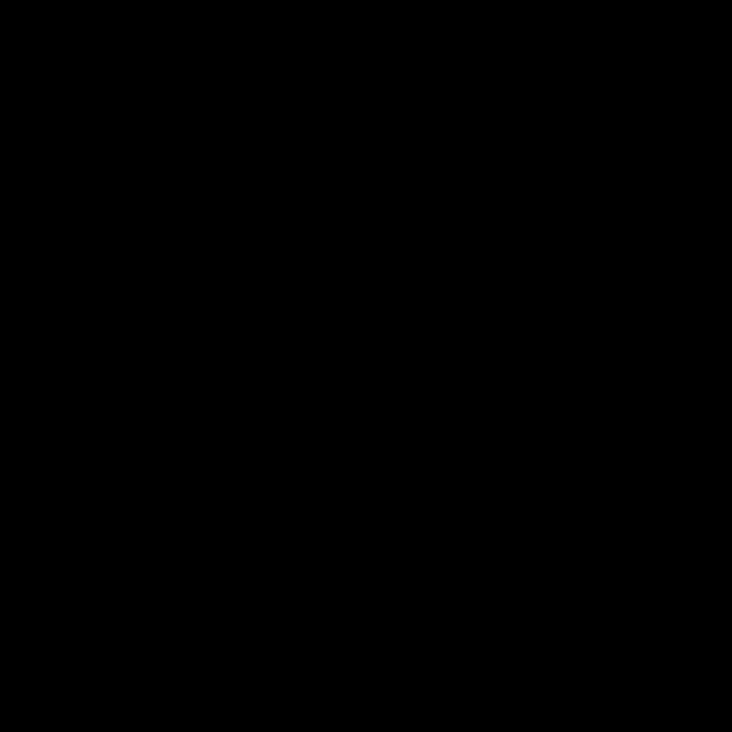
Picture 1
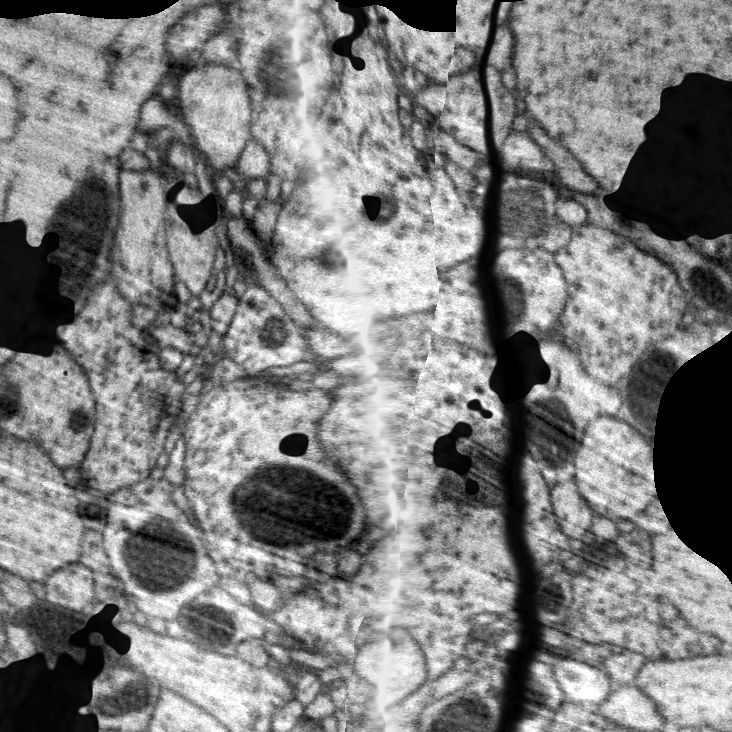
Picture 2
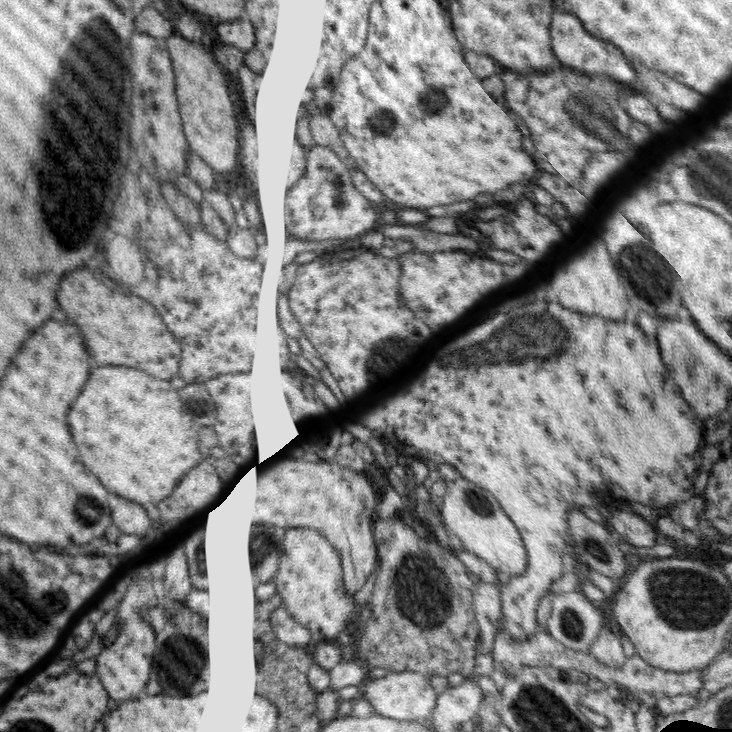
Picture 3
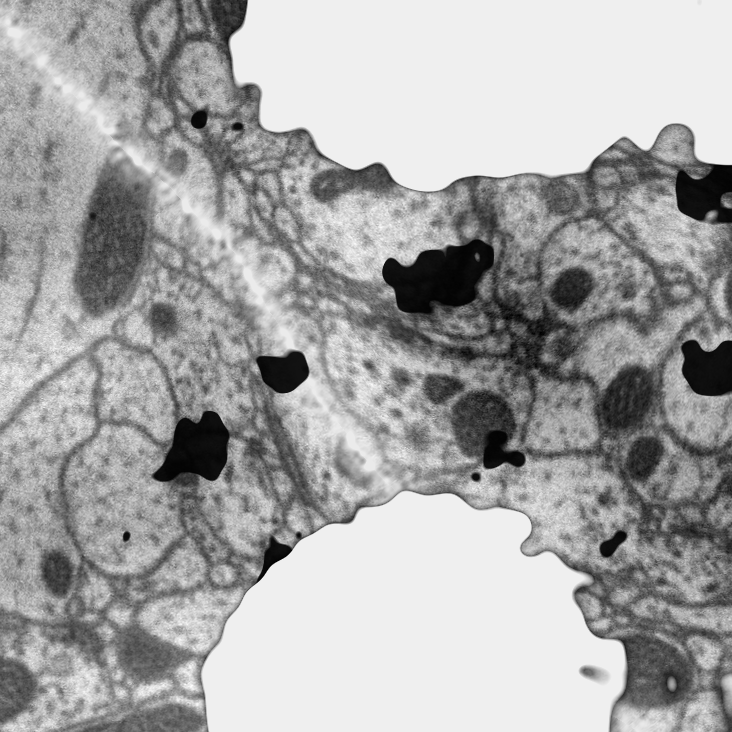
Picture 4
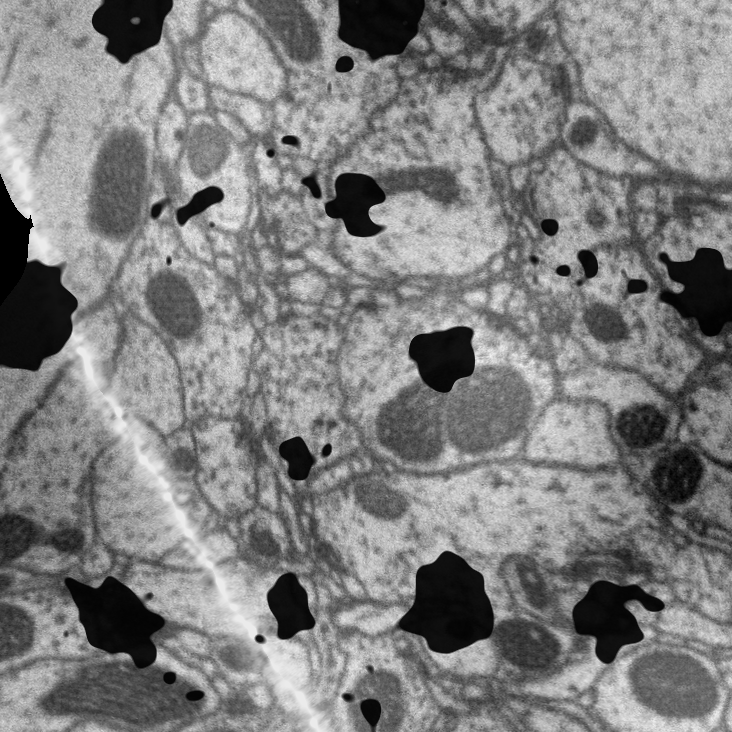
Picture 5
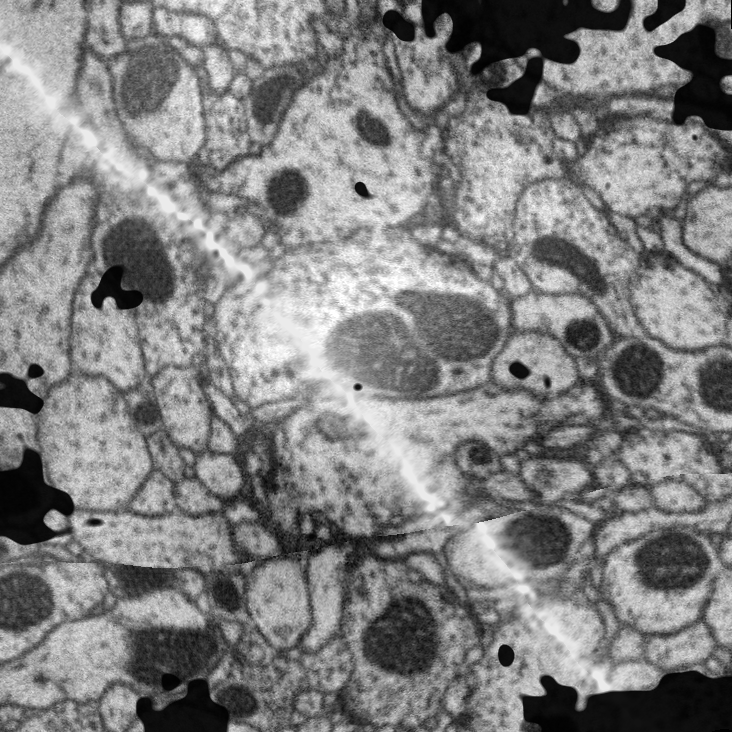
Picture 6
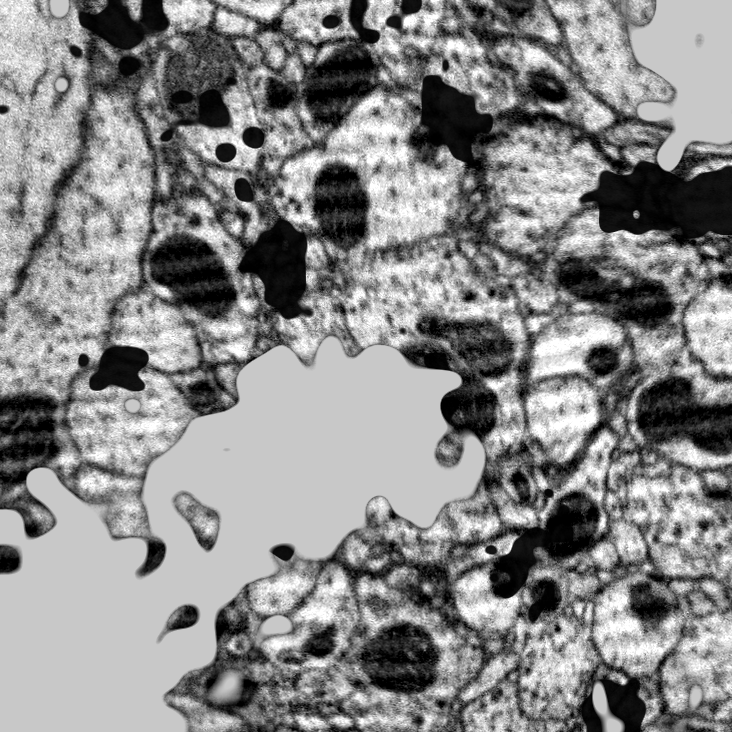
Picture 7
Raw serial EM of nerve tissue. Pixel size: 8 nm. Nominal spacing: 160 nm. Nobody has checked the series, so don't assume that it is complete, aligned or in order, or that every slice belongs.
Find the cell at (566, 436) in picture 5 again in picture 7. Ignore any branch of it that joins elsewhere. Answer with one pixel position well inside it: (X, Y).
(566, 418)

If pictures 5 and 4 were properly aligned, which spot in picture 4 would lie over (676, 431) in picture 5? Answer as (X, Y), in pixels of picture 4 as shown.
(658, 406)

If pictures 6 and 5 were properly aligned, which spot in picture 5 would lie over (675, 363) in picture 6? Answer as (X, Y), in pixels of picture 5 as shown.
(728, 474)

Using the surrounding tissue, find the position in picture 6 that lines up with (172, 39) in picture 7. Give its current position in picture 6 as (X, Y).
(130, 46)

